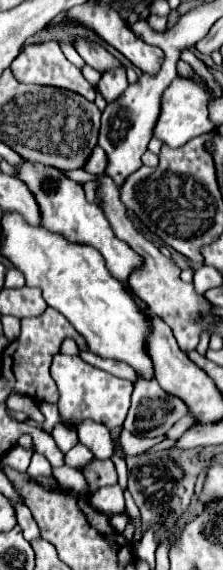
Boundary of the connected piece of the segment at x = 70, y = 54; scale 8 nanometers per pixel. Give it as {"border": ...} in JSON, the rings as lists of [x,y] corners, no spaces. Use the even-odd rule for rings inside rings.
{"border":[[[59,42],[61,44],[61,50],[63,50],[63,54],[65,54],[65,58],[71,62],[71,64],[75,64],[77,68],[81,68],[85,62],[81,60],[81,56],[77,54],[77,50],[69,44],[69,42]]]}

